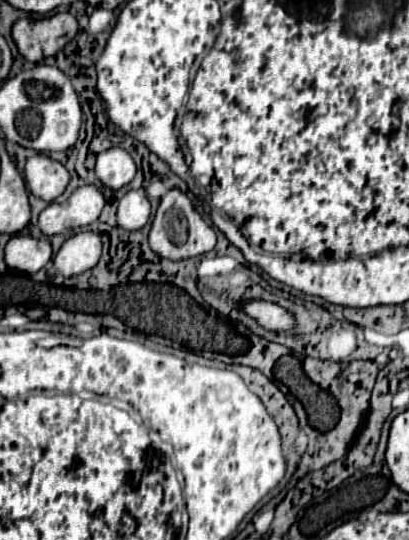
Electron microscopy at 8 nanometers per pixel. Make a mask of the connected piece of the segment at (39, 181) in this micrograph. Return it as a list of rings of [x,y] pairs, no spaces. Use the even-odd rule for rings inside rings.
[[[35,154],[25,162],[25,182],[33,196],[53,202],[69,184],[69,172],[57,160],[45,154]]]

